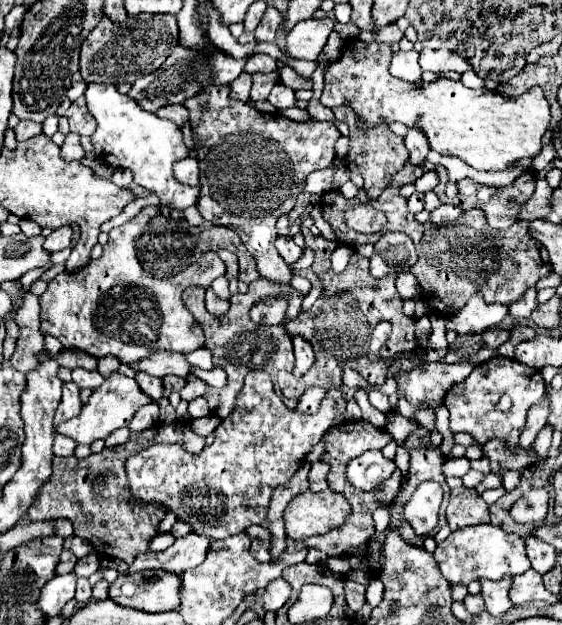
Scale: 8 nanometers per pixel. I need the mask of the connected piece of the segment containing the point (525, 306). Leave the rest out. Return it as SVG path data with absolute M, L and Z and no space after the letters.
M529 287L527 293L523 295L523 299L519 299L519 303L509 305L509 315L515 319L527 319L537 307L539 307L537 291L535 291L535 287Z

